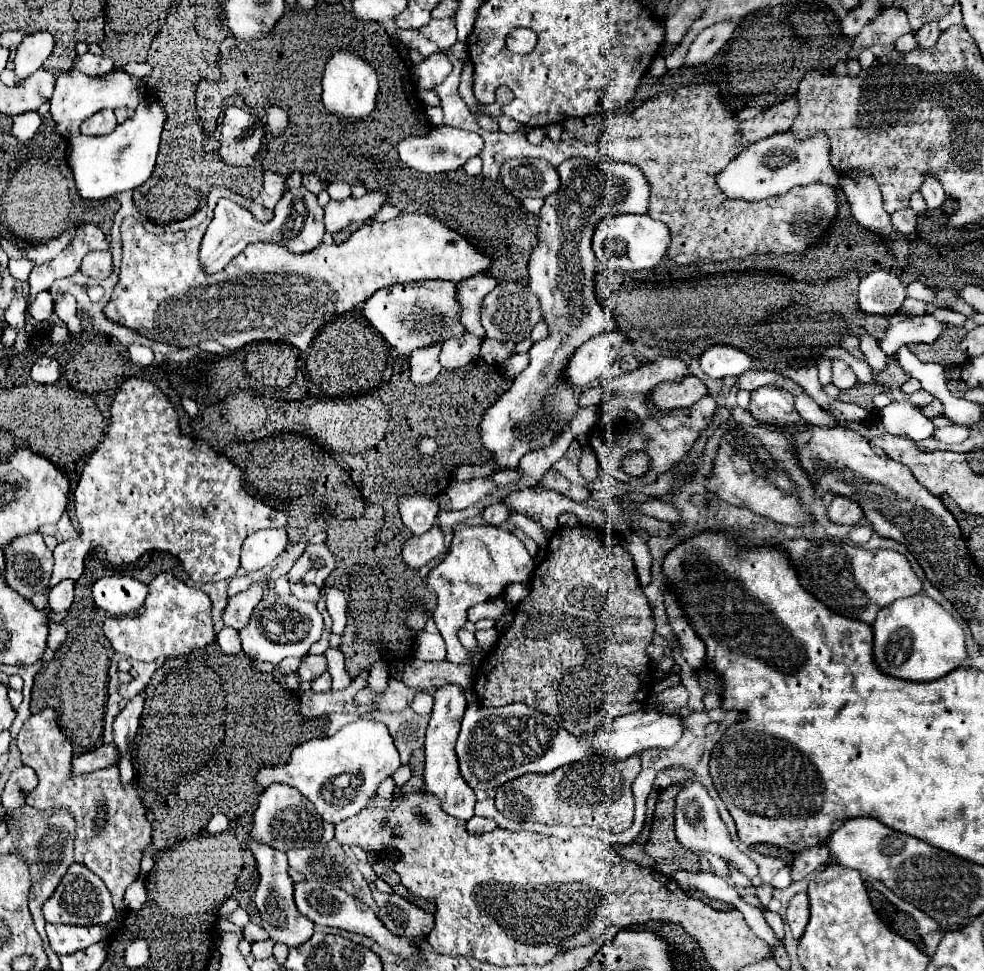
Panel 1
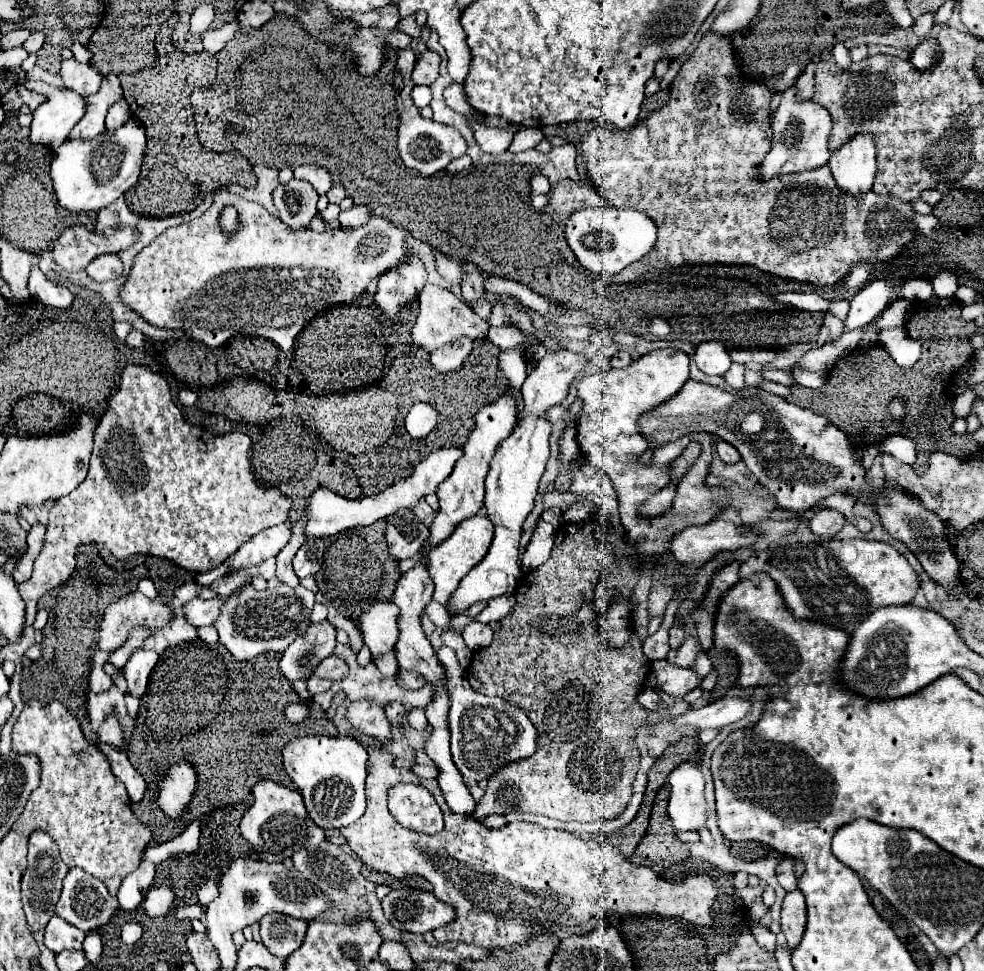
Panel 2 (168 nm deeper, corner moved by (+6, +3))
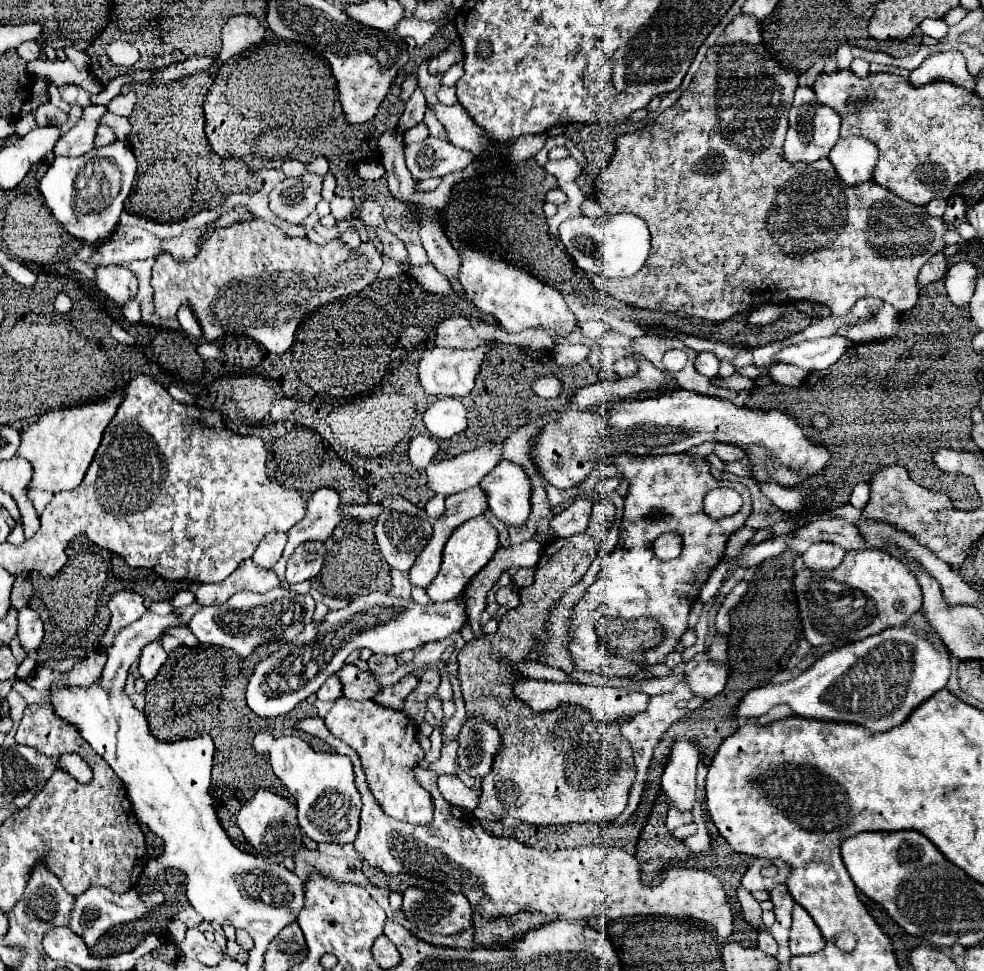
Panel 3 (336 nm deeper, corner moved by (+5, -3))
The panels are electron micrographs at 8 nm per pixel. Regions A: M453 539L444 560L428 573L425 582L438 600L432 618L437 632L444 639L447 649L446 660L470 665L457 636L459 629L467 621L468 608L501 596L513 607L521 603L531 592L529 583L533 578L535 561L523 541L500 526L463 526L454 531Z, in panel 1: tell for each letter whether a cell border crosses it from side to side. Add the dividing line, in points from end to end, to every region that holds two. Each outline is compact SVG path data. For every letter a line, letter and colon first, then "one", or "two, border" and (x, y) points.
A: two, border (528, 583), (512, 582), (503, 591), (503, 595)

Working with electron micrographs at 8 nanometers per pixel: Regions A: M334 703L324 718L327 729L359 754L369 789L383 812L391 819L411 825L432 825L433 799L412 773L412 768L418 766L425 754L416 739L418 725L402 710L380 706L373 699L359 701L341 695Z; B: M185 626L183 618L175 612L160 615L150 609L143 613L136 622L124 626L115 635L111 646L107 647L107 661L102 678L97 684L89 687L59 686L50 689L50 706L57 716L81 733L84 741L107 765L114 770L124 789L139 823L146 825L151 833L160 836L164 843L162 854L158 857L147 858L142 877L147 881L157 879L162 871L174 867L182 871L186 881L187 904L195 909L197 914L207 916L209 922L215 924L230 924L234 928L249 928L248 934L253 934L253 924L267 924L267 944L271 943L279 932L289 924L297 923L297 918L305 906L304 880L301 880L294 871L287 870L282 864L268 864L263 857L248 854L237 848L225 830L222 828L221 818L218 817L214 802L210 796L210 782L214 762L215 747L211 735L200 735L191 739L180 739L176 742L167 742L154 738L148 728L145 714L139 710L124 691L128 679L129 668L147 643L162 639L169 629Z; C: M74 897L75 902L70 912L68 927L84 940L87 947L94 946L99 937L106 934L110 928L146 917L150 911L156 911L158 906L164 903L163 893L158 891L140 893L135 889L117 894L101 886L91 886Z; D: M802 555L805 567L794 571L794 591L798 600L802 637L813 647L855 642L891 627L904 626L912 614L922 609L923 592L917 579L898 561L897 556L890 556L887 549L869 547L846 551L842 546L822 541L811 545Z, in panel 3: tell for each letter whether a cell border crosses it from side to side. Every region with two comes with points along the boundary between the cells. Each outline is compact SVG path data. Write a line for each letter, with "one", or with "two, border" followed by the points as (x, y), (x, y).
A: one
B: one
C: one
D: two, border (846, 551), (838, 565), (833, 568), (813, 570), (805, 567)

